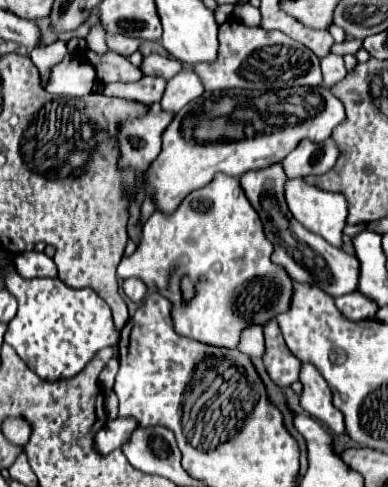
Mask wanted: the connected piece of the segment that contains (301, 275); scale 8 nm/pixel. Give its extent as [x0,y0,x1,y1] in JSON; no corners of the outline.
[239,163,359,298]

